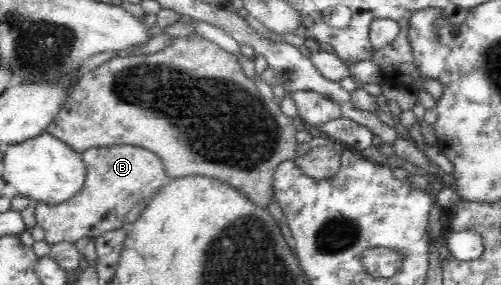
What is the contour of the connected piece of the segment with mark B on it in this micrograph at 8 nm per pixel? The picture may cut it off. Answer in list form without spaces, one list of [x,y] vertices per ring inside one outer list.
[[[101,146],[86,149],[80,156],[86,165],[86,179],[82,188],[73,197],[57,205],[34,202],[36,225],[43,229],[43,240],[50,246],[63,241],[75,244],[81,238],[128,228],[124,218],[131,209],[138,203],[149,202],[171,180],[157,154],[141,146]]]

